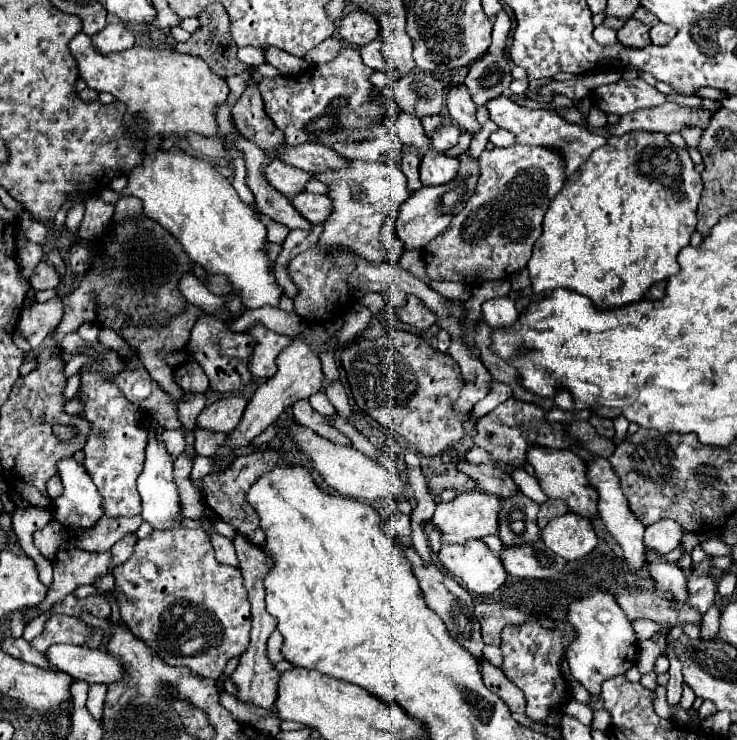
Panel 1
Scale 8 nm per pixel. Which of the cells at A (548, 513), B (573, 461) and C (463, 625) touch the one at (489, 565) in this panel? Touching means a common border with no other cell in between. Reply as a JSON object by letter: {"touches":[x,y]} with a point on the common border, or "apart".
{"A":"apart","B":"apart","C":{"touches":[459,581]}}

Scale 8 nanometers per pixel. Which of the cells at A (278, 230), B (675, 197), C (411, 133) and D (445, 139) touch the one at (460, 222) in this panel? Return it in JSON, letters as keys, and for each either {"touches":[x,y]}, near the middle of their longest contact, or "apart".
{"A":"apart","B":{"touches":[542,222]},"C":"apart","D":"apart"}

